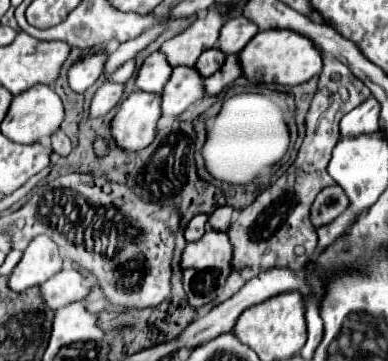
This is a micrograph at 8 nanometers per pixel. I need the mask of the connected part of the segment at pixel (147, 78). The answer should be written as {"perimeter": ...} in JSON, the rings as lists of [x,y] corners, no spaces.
{"perimeter":[[[157,51],[149,55],[139,67],[137,77],[135,77],[135,89],[147,91],[147,93],[161,93],[169,75],[171,75],[171,67],[167,59],[163,53]]]}

